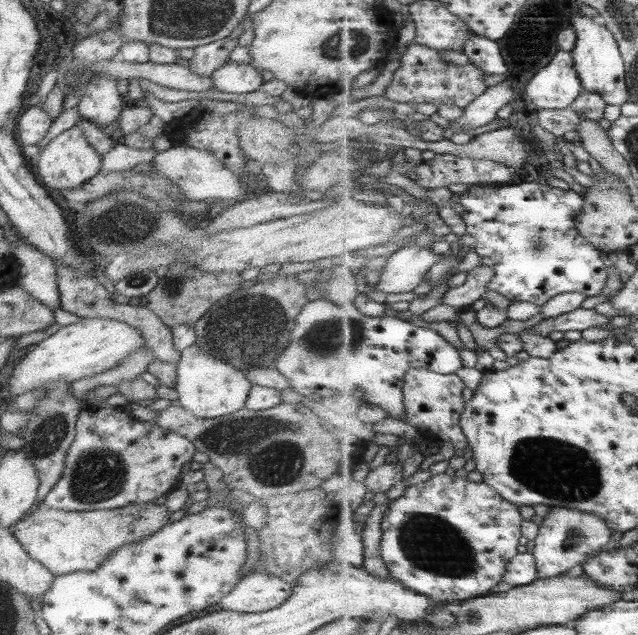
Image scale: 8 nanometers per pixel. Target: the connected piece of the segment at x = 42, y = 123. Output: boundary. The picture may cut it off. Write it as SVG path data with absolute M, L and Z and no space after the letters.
M40 105L31 106L20 116L16 135L24 146L36 145L44 138L52 122L53 118Z

